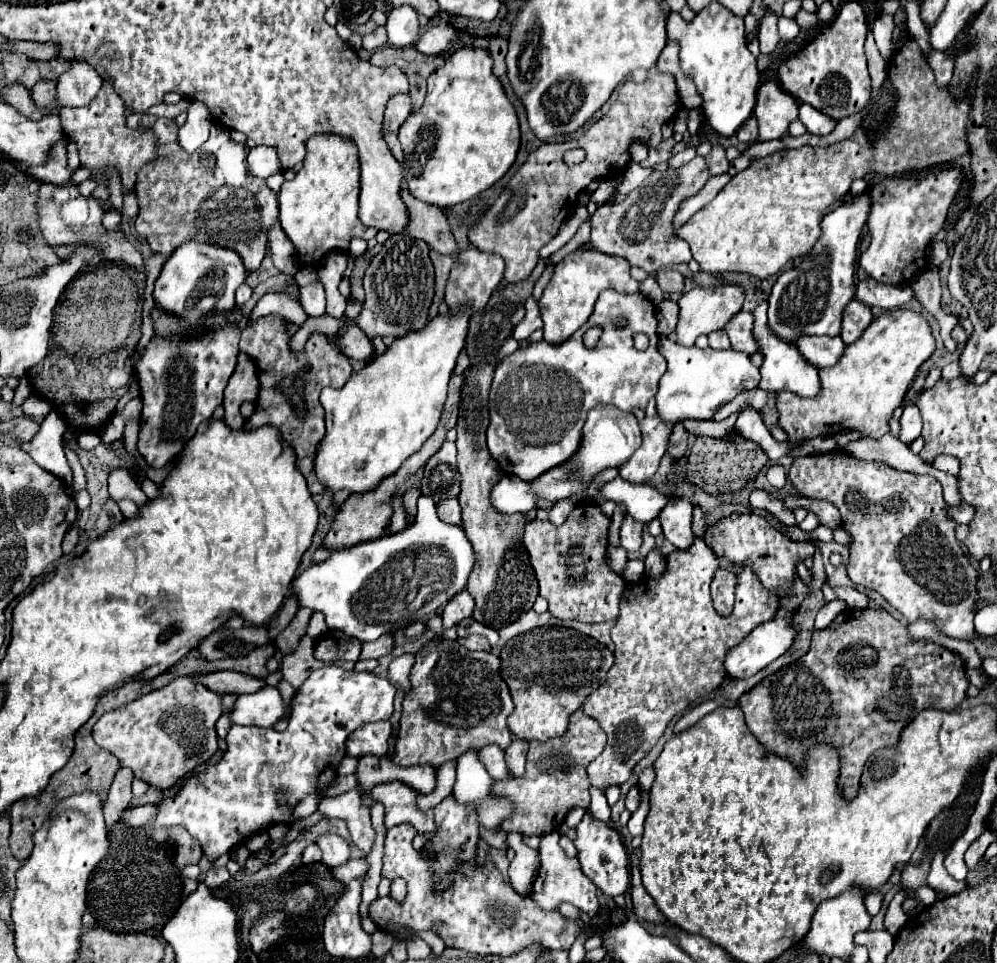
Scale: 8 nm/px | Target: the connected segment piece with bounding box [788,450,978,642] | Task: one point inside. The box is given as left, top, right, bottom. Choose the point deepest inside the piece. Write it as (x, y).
(904, 547)

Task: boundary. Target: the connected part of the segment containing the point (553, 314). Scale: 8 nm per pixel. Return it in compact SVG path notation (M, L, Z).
M576 250L568 254L556 268L548 282L548 286L542 292L540 304L540 316L542 316L542 332L544 340L550 344L562 344L566 342L592 314L596 298L600 290L614 288L618 292L638 292L638 282L630 276L630 264L626 260L616 256L606 256L596 250Z

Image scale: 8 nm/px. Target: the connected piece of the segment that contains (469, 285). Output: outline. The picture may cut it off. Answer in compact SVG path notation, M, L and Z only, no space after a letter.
M474 246L460 252L452 270L450 270L450 278L446 284L446 302L448 302L450 310L456 310L460 304L468 302L472 306L472 310L478 312L480 306L482 308L486 306L486 302L490 300L490 294L502 282L502 278L504 278L504 258L502 256L482 252Z

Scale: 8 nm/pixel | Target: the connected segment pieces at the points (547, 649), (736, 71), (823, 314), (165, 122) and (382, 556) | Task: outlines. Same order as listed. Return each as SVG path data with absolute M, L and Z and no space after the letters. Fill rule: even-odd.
M542 626L542 628L534 628L530 632L524 632L524 634L512 638L500 650L500 660L502 660L500 676L508 684L510 696L514 702L514 712L508 716L510 732L528 742L530 740L544 742L554 736L562 736L562 732L566 732L570 712L582 708L582 702L586 700L586 696L602 686L602 682L606 680L606 672L610 670L610 666L614 662L614 654L598 640L594 640L582 632L576 632L572 628Z
M708 4L702 12L696 14L692 22L684 22L680 14L672 12L666 22L668 38L676 40L680 44L680 66L686 74L690 74L704 98L702 110L706 122L722 136L732 136L736 130L750 118L754 104L756 104L756 90L760 84L760 74L756 70L756 58L748 52L746 48L746 38L744 38L744 20L740 16L734 16L726 12L720 4Z
M870 190L852 196L850 202L842 202L838 208L822 218L822 234L812 252L798 264L796 272L780 274L772 294L768 298L768 326L786 342L794 342L800 334L838 336L844 306L856 294L854 270L858 258L858 242L862 228L872 208Z
M158 118L152 128L156 134L158 152L156 152L156 160L144 164L138 172L136 194L138 194L140 214L134 222L136 232L148 240L154 252L162 252L166 256L170 256L186 240L222 244L226 248L234 248L242 256L248 272L258 270L268 246L266 232L278 220L278 196L264 184L262 178L248 174L246 156L250 148L246 144L234 142L230 138L230 130L222 128L222 124L218 122L212 124L210 138L194 154L186 154L182 152L182 148L178 148L176 142L178 126L174 124L174 120Z
M420 496L418 508L420 512L416 522L402 532L360 542L356 548L350 546L340 552L332 552L326 562L314 564L304 574L300 574L292 584L296 596L300 598L300 606L324 612L330 630L356 636L360 642L378 640L382 634L396 632L418 620L426 622L440 606L446 606L454 594L466 588L470 568L474 566L474 550L462 526L452 526L438 518L434 500L430 500L430 496Z

